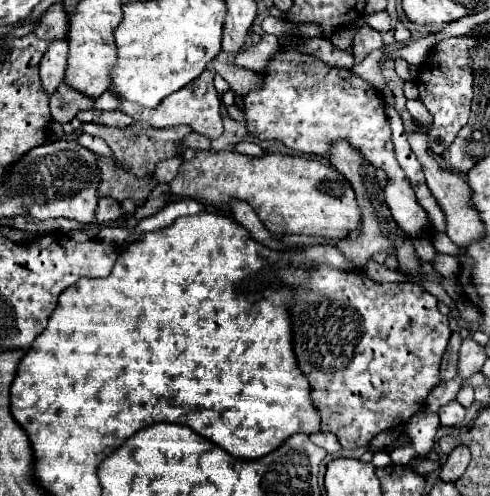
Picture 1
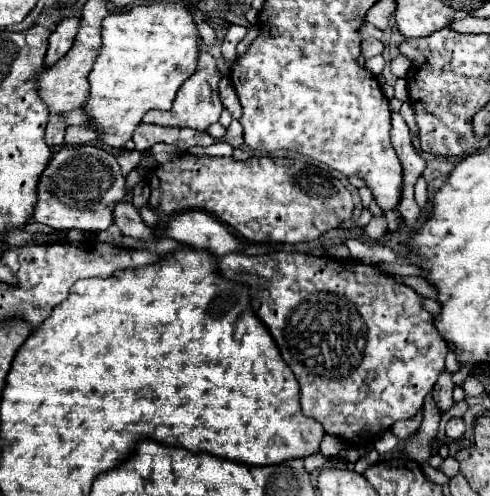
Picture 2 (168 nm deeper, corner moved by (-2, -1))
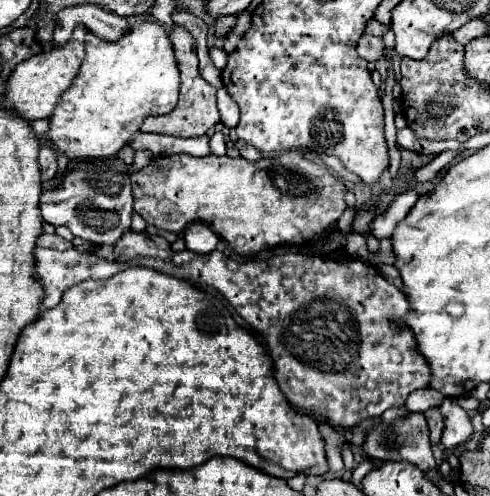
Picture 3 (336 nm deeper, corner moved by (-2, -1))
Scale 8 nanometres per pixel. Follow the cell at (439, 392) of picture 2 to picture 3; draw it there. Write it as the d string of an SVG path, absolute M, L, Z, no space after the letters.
M429 408L429 410L425 410L425 418L427 418L427 426L429 426L431 444L439 444L441 430L443 430L443 416L441 416L439 408Z

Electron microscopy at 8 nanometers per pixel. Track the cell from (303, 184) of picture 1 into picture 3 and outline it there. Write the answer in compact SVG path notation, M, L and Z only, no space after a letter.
M285 152L261 158L257 162L249 162L245 158L229 158L229 156L191 156L191 154L173 154L153 158L149 166L131 172L133 196L135 196L135 212L151 226L183 232L193 222L205 222L213 226L213 230L227 240L227 244L237 254L261 252L265 246L279 244L305 244L317 240L325 234L331 222L337 222L345 210L345 184L331 176L331 172L323 164L315 164L301 156L299 152Z

